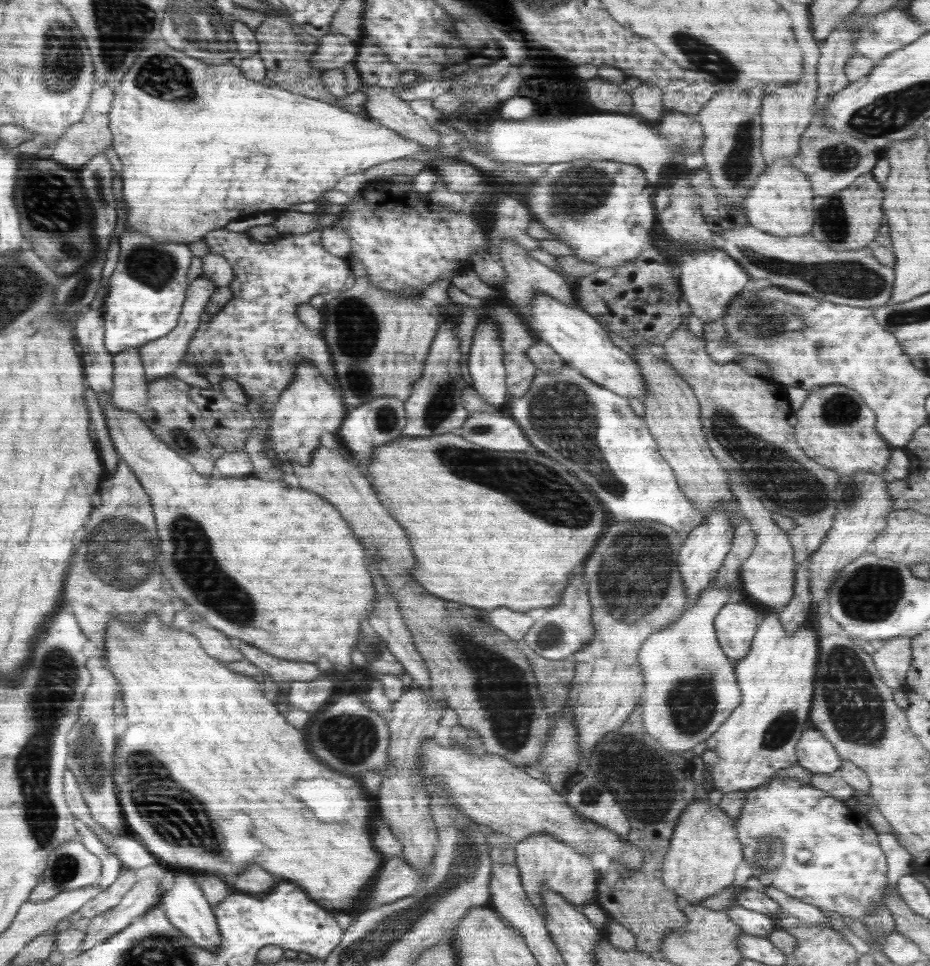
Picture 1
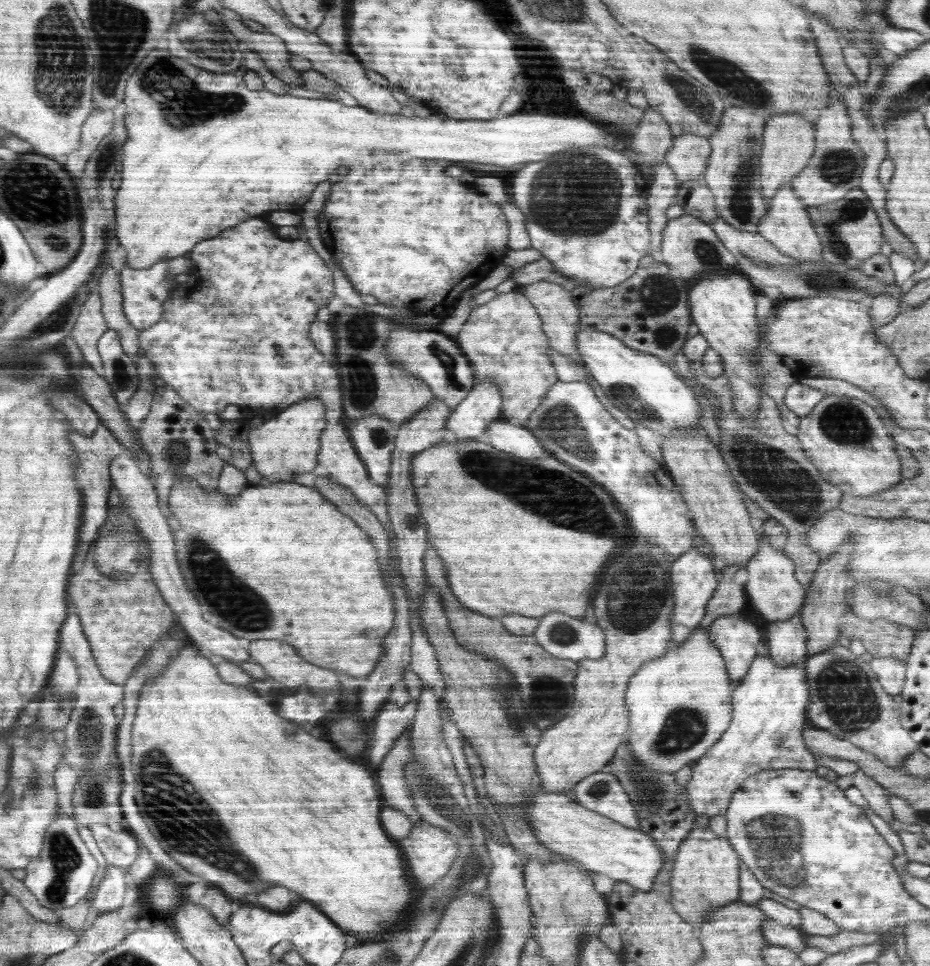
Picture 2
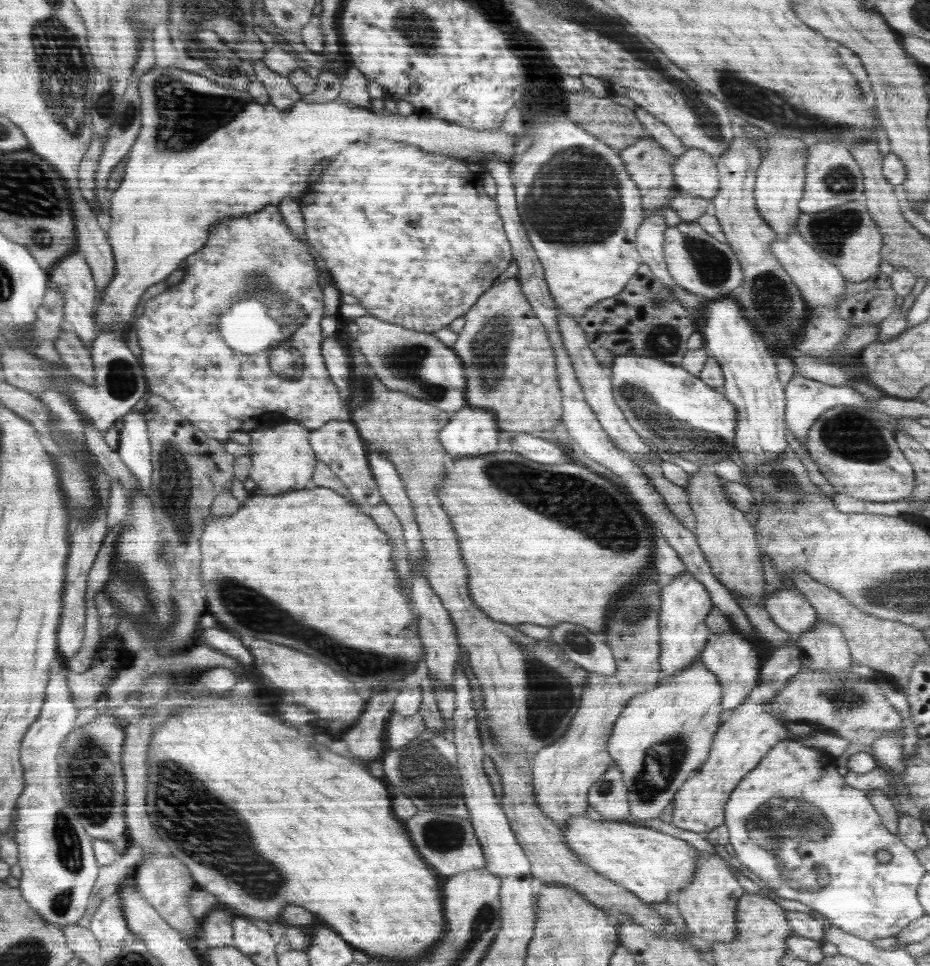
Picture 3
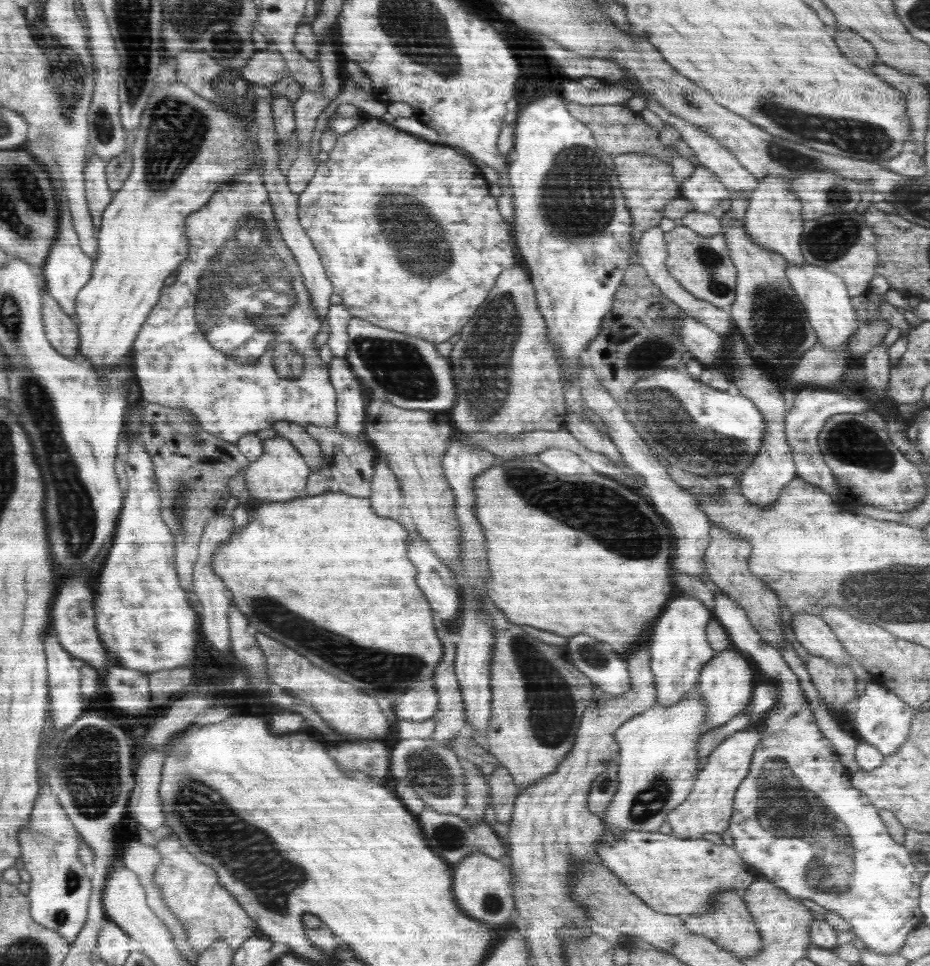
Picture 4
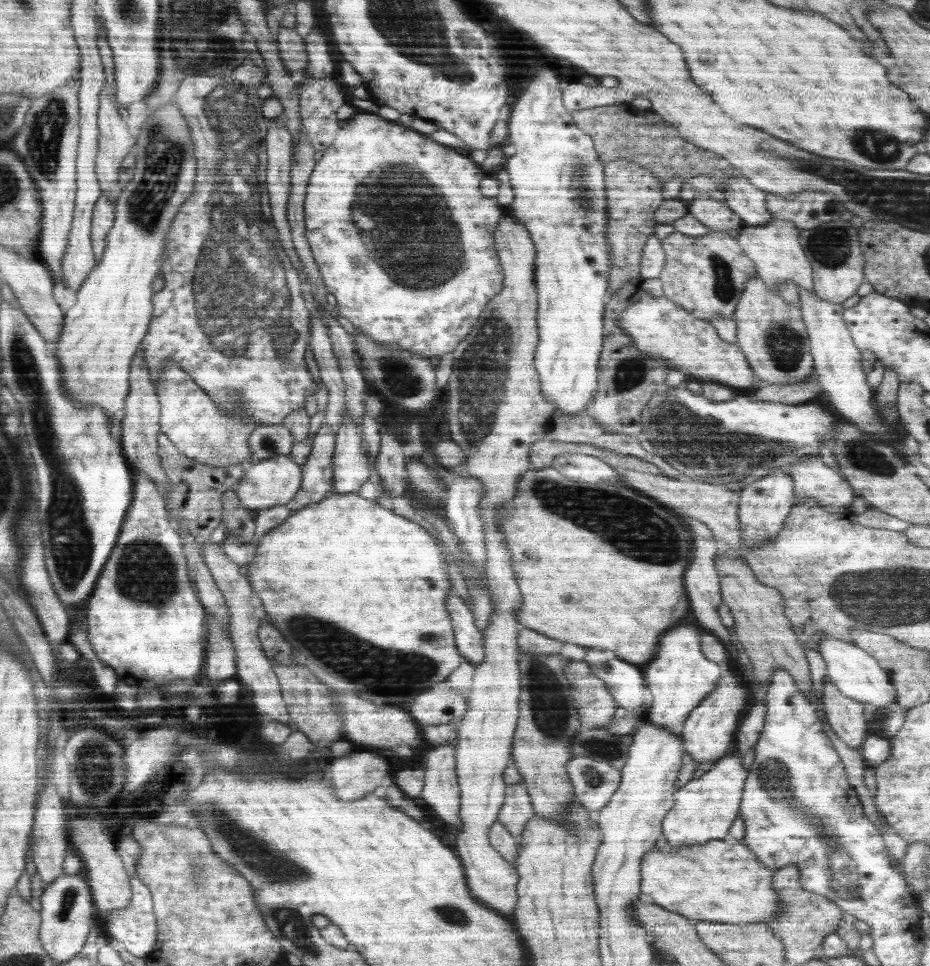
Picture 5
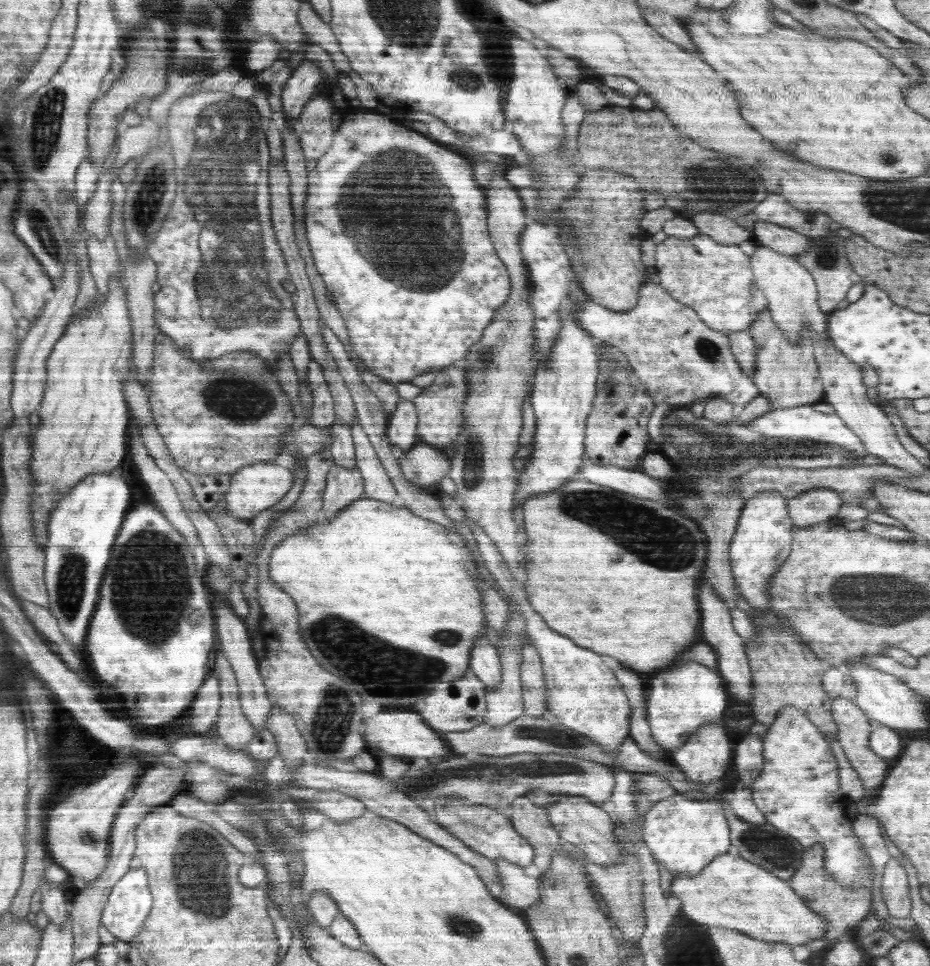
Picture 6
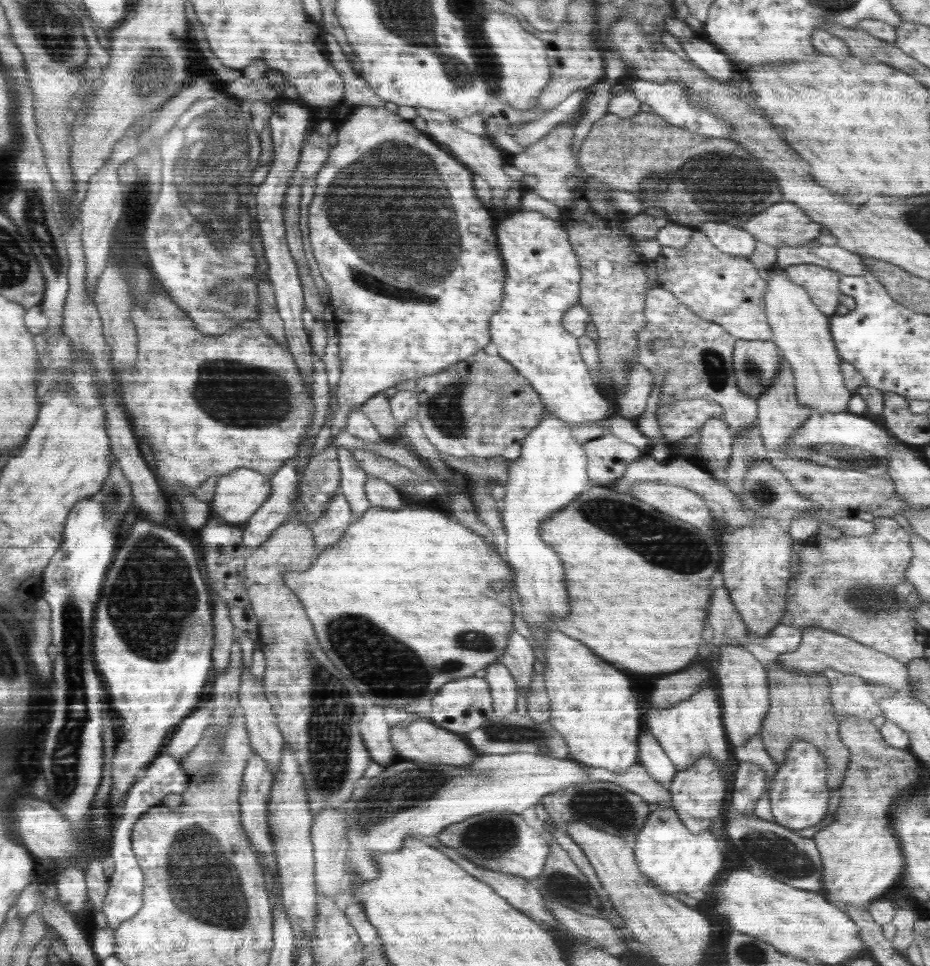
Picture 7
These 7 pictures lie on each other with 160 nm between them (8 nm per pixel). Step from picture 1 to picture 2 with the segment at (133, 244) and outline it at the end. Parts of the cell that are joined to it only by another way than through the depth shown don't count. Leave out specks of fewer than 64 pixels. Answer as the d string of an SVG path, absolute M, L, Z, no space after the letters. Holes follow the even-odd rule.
M170 260L160 261L145 269L133 269L128 263L120 268L120 282L122 285L122 308L129 324L133 324L136 330L146 330L161 321L164 313L165 301L169 300L172 288L176 281L166 281L166 269ZM108 329L100 340L101 361L104 363L102 377L113 389L117 401L124 407L140 386L136 361L125 353L121 345L120 332Z

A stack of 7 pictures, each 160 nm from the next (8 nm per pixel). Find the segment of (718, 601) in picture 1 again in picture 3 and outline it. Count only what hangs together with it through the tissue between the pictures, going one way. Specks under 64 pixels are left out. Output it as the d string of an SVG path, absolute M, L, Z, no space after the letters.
M698 657L698 660L689 669L686 669L682 673L674 674L672 678L662 678L662 682L659 682L659 684L662 684L662 686L658 686L658 690L650 690L650 694L637 694L637 696L634 696L630 700L630 710L626 710L626 714L622 714L622 722L618 722L618 726L614 726L614 738L610 738L609 753L614 754L614 762L618 762L625 785L629 789L630 814L633 814L635 819L648 820L656 818L664 810L664 806L668 806L668 802L674 798L674 794L677 794L676 790L681 790L688 778L692 776L692 772L700 769L707 761L710 747L712 747L714 737L716 737L719 726L721 725L720 717L723 711L721 707L722 687L718 678L715 678L714 674L710 673L710 670L706 670L705 664L700 662L700 657Z

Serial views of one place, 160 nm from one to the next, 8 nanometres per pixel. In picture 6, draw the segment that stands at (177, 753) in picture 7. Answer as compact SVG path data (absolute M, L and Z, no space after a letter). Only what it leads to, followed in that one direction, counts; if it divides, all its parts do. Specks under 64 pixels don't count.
M210 674L210 678L201 686L200 694L192 706L192 720L190 728L192 734L204 735L217 720L221 705L221 694L219 691L219 678L216 674Z

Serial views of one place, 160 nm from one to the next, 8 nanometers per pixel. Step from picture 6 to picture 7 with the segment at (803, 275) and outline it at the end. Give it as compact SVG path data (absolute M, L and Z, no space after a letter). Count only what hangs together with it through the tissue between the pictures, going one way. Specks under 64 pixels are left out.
M774 265L767 272L765 313L773 332L773 343L791 366L798 404L808 407L814 413L848 412L853 395L844 386L839 365L841 358L831 335L830 316L818 310L807 290L795 285L784 269Z

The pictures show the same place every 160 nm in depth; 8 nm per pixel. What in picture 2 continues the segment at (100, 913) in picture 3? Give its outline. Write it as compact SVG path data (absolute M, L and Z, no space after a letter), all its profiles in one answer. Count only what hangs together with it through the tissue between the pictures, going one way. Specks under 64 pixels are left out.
M108 866L104 880L97 886L92 901L92 908L88 911L83 924L83 931L90 929L97 916L118 910L124 902L126 890L125 877L119 866Z

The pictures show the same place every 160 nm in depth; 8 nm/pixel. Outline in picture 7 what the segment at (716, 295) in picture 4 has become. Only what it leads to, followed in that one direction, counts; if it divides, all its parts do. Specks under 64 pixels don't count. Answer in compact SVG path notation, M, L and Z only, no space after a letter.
M694 230L682 250L661 247L660 255L652 263L656 266L658 284L677 295L677 298L700 318L719 324L728 334L737 339L773 341L773 332L765 313L764 298L767 281L760 277L758 270L747 258L723 254L701 230Z

